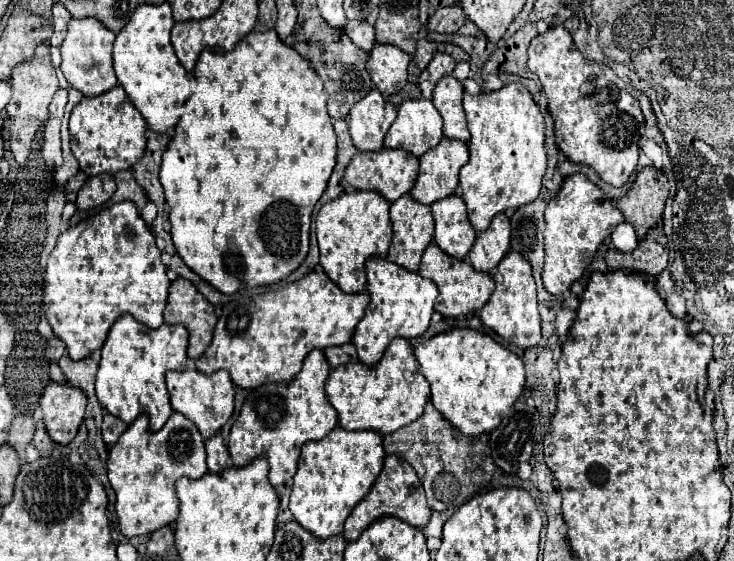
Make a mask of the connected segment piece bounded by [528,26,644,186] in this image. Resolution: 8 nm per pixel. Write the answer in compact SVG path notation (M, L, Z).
M554 26L548 32L538 34L530 42L528 68L540 78L540 84L548 96L548 110L554 120L556 146L564 152L564 156L576 164L586 164L586 166L594 168L598 172L598 176L604 182L608 182L610 186L624 186L638 164L640 126L644 124L640 104L626 90L624 82L610 70L610 66L586 60L572 44L572 36L564 26Z

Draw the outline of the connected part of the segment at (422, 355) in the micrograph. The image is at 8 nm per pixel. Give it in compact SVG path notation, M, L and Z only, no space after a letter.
M472 328L440 332L418 344L414 356L420 362L420 372L430 382L434 406L466 436L492 432L524 390L526 372L522 360L488 334Z

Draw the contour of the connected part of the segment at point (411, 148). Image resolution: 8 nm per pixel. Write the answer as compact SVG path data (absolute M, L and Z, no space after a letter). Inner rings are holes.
M410 98L398 106L398 116L392 122L392 126L384 138L384 146L402 148L402 150L412 152L414 156L422 156L424 152L434 148L440 140L442 140L442 116L436 110L434 102L426 100L426 98L418 98L418 100Z

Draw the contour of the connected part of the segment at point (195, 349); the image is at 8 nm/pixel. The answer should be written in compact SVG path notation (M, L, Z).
M176 278L170 284L168 304L164 310L164 322L184 324L190 332L188 356L196 360L210 344L216 326L214 306L184 278Z

